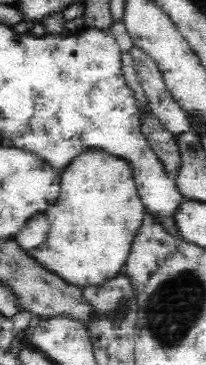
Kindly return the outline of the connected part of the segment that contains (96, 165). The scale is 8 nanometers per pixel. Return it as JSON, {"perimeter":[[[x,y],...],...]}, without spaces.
{"perimeter":[[[87,147],[74,156],[61,171],[59,198],[44,212],[50,222],[47,240],[32,254],[47,269],[56,272],[71,284],[101,284],[123,272],[133,239],[141,226],[143,215],[147,212],[138,195],[133,165],[124,156],[105,149]]]}

